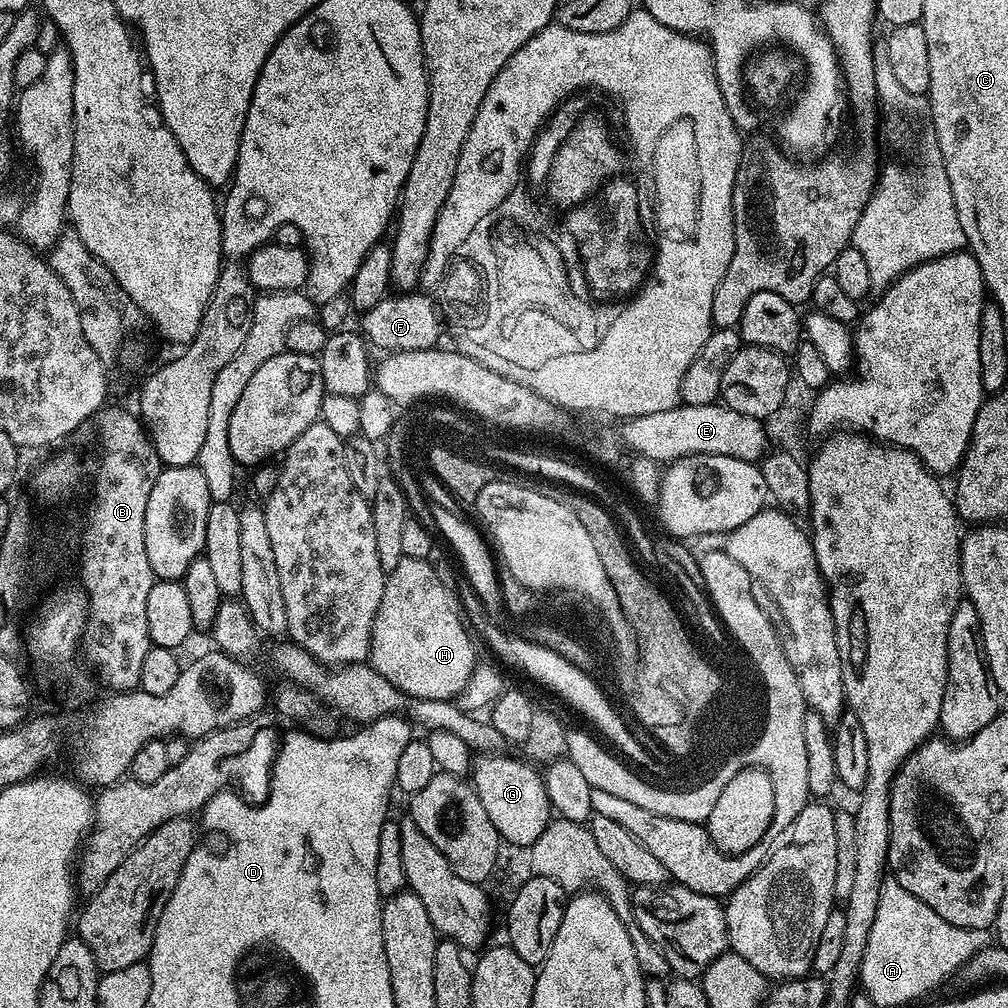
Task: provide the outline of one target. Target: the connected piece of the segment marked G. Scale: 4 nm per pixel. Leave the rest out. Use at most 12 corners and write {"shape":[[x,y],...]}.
{"shape":[[477,755],[470,780],[501,841],[528,850],[553,819],[527,759]]}

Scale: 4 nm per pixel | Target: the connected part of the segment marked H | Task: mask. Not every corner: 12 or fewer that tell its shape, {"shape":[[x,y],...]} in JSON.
{"shape":[[405,556],[368,660],[408,696],[455,701],[478,663],[457,597]]}

